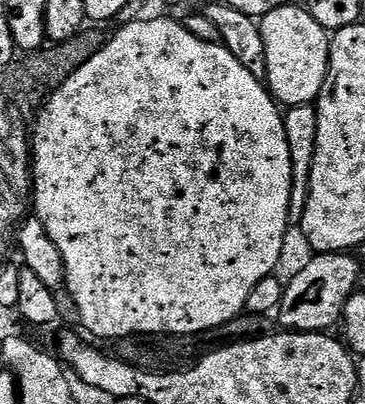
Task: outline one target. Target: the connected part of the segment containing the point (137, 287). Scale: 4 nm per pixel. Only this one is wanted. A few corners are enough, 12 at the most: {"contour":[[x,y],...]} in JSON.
{"contour":[[120,27],[33,120],[78,323],[244,315],[291,159],[266,83]]}

